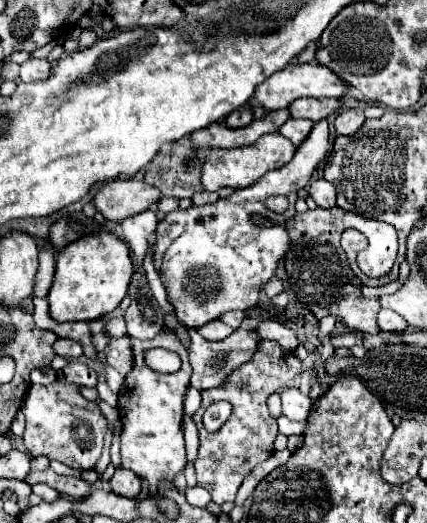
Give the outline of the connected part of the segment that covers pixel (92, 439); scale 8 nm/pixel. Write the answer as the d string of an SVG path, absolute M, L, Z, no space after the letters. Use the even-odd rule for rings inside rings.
M55 381L47 387L31 385L21 407L25 411L25 433L23 443L33 457L45 455L57 459L71 469L93 469L103 451L103 437L107 419L93 401L79 395L79 387Z

